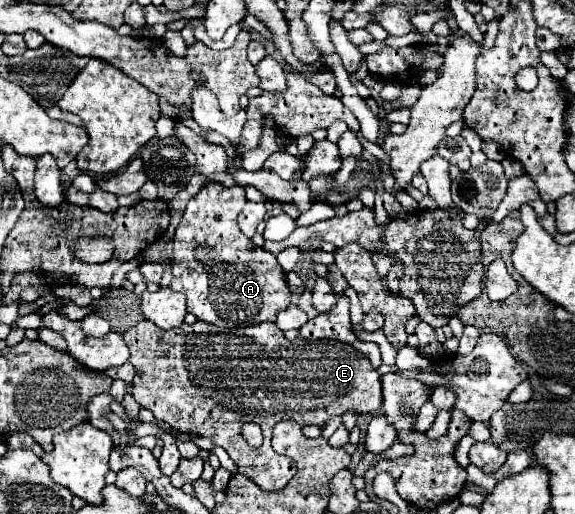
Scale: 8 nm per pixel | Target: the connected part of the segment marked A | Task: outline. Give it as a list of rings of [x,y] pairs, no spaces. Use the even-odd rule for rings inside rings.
[[[206,185],[184,209],[182,221],[174,235],[174,261],[172,261],[172,291],[180,291],[188,299],[188,311],[200,321],[220,327],[248,327],[262,321],[276,321],[276,313],[286,309],[292,299],[292,291],[286,281],[286,273],[276,261],[276,255],[264,247],[254,245],[238,227],[238,215],[246,205],[244,189],[240,185]]]

